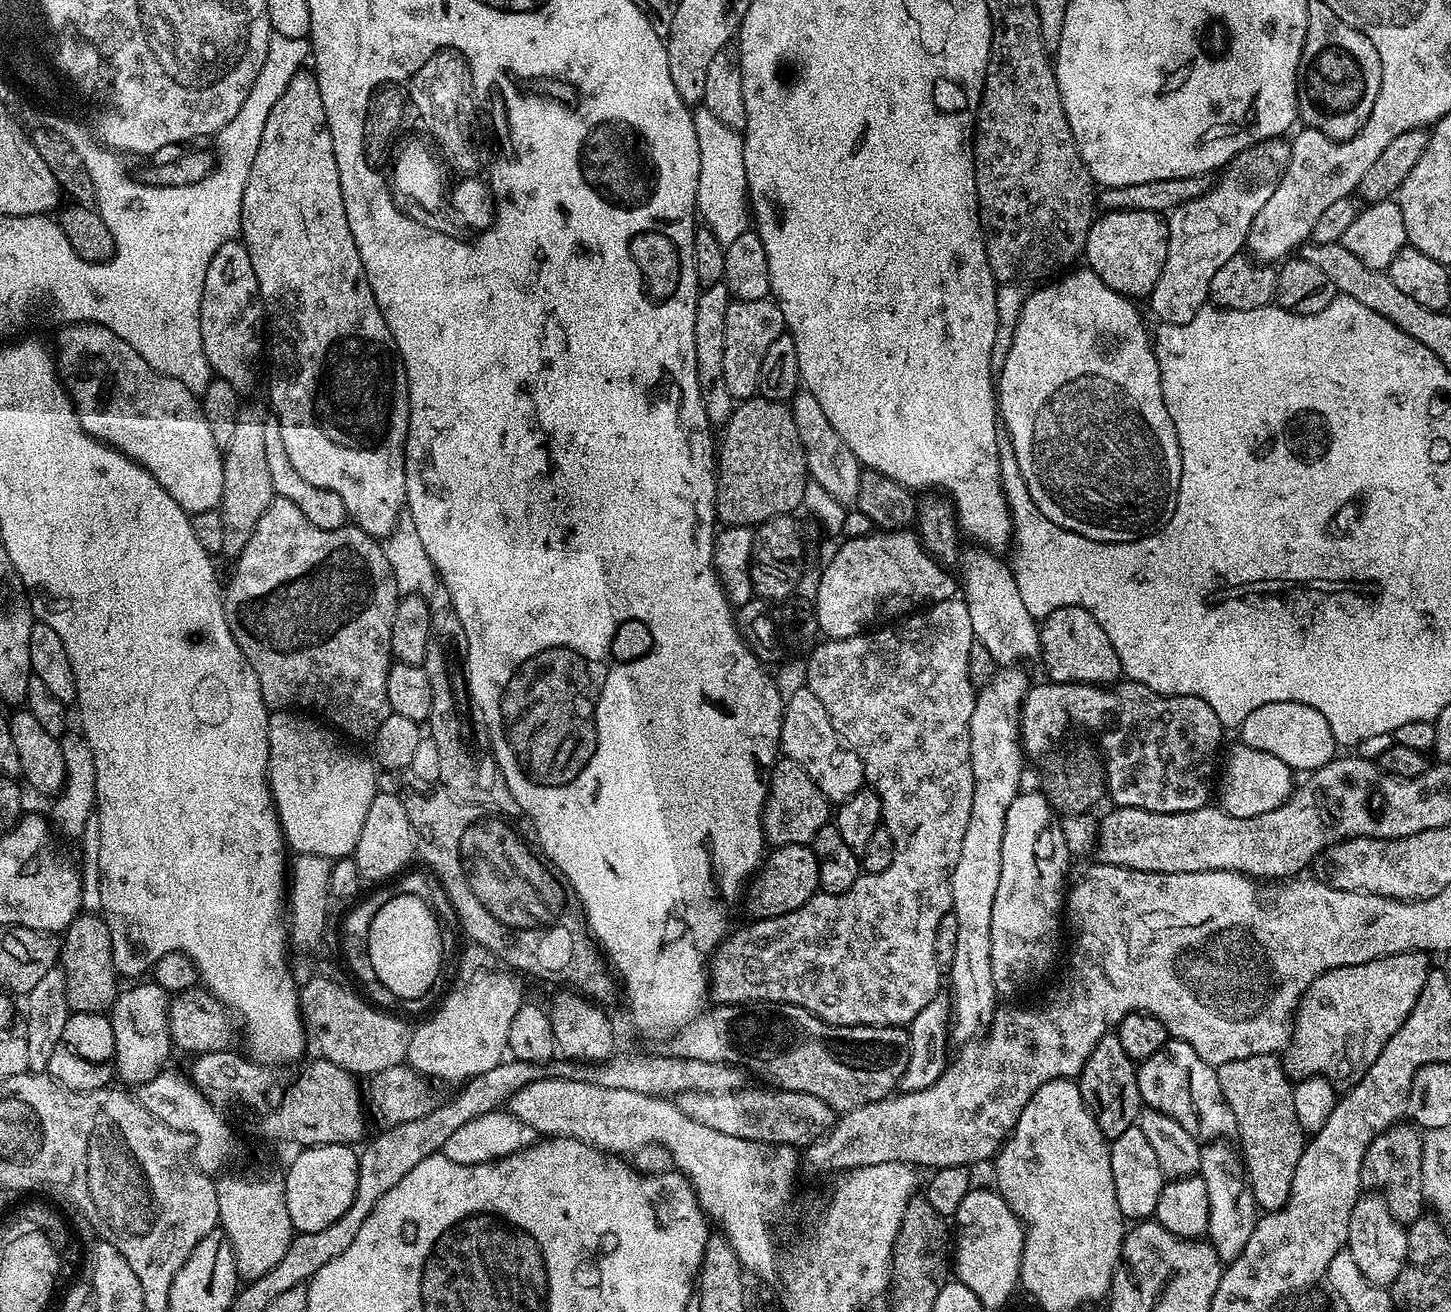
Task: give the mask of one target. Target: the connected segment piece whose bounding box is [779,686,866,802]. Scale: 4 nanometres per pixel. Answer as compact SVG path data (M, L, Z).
M806 686L800 689L784 701L784 721L780 727L779 751L787 759L792 760L822 790L824 797L829 802L848 800L853 794L865 787L864 767L858 758L844 745L839 734L834 730L830 714L826 714L826 706L814 698L812 691Z

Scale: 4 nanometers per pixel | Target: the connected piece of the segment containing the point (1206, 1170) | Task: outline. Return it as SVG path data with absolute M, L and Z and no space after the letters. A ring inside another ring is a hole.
M1205 1143L1200 1150L1201 1162L1198 1171L1198 1175L1206 1182L1210 1206L1206 1236L1212 1249L1224 1262L1234 1261L1238 1254L1242 1254L1246 1242L1250 1242L1250 1234L1254 1234L1254 1226L1258 1219L1256 1200L1246 1179L1246 1169L1241 1157L1233 1149L1232 1152L1224 1144Z

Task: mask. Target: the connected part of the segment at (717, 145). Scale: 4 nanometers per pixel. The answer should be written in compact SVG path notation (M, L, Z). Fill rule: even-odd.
M700 106L692 112L692 125L694 126L694 134L698 142L698 154L700 155L697 170L696 210L699 219L712 231L718 243L727 246L730 242L734 242L734 238L738 238L738 234L749 231L750 201L744 166L744 137L737 129L735 132L734 129L727 128L724 124L727 123L717 119L709 108Z

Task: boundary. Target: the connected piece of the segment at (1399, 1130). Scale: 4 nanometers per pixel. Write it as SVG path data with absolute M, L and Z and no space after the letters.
M1397 1122L1382 1130L1374 1138L1374 1142L1370 1142L1364 1155L1364 1165L1360 1175L1361 1185L1368 1190L1379 1190L1388 1203L1390 1214L1394 1214L1394 1218L1405 1226L1417 1220L1422 1214L1420 1174L1423 1149L1424 1141L1421 1133L1411 1123Z

